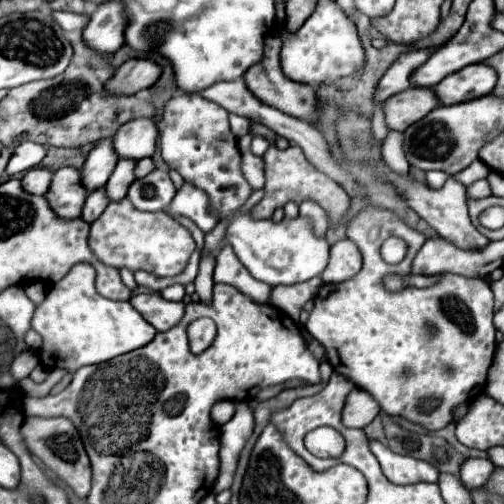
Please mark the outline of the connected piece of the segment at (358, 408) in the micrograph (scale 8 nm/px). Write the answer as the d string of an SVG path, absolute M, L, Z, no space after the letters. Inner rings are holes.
M353 387L353 391L347 395L345 407L343 407L343 423L345 427L367 427L375 417L379 415L379 403L363 389Z

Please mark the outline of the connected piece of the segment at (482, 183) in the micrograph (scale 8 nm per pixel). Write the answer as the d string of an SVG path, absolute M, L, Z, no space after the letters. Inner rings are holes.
M479 179L475 183L471 183L467 187L467 197L469 199L483 199L483 197L491 197L491 187L487 183L487 179Z

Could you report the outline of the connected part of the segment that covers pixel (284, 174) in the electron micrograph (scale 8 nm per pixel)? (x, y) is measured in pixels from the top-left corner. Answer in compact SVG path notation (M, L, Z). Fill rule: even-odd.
M253 123L253 129L251 129L253 135L263 135L271 145L269 149L265 151L263 155L263 161L265 161L265 197L251 209L253 217L259 217L259 219L269 219L273 215L273 211L277 207L283 207L287 201L295 201L295 203L301 203L303 199L315 199L329 215L329 221L339 221L347 207L349 207L349 195L345 193L345 189L341 185L337 185L333 179L329 179L325 173L317 171L303 155L303 151L299 147L287 147L287 149L277 149L275 147L275 133L261 125L261 123Z

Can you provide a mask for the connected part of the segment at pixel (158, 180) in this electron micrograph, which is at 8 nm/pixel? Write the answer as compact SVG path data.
M155 169L147 177L137 179L129 187L127 197L141 211L165 211L175 197L175 187L167 171Z

